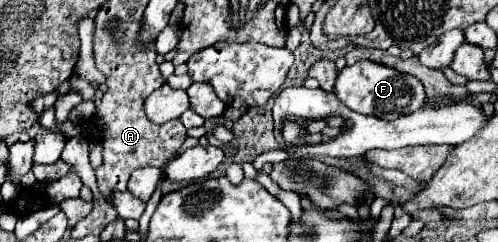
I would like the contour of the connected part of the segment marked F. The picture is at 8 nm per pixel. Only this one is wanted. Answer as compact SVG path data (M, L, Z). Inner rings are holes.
M357 61L355 65L347 65L343 71L339 71L335 79L335 93L349 109L387 121L421 109L425 101L425 89L419 79L373 61Z

